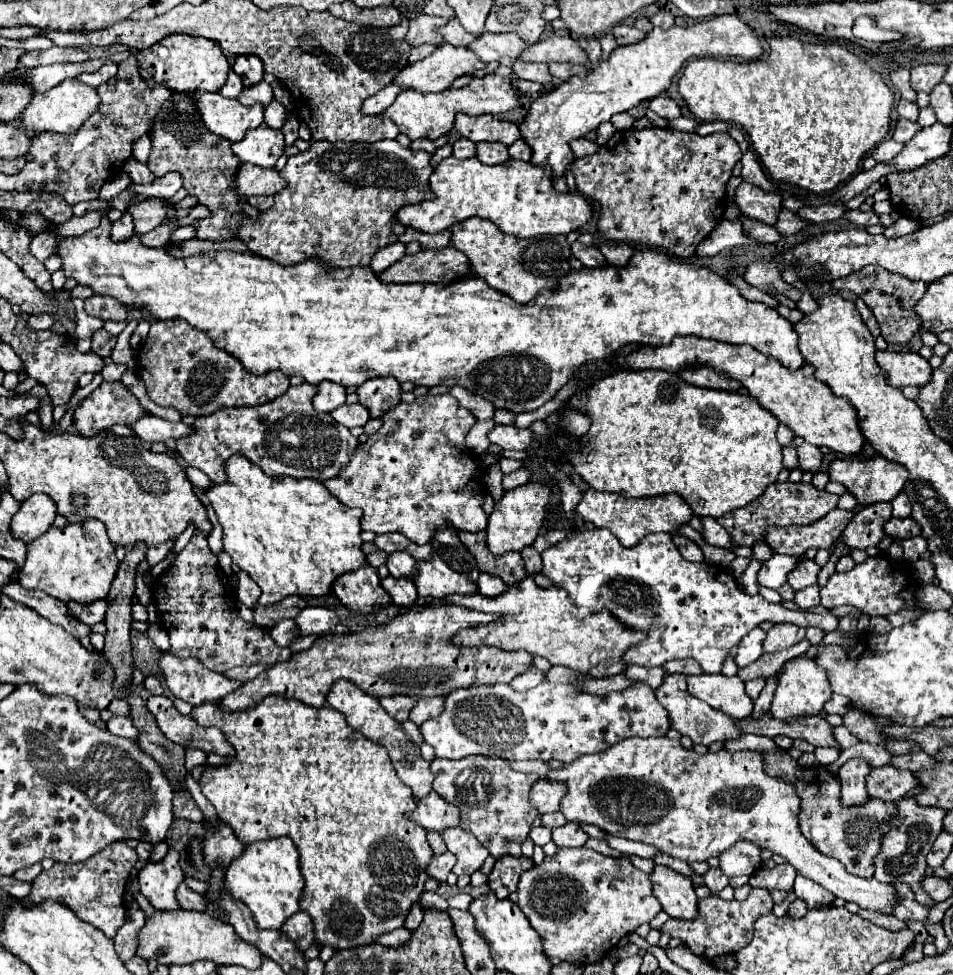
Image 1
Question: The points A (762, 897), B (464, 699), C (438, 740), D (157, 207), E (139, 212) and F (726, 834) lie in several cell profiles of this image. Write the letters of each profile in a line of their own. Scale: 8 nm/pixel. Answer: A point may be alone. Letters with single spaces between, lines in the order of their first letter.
A
B C
D E
F

